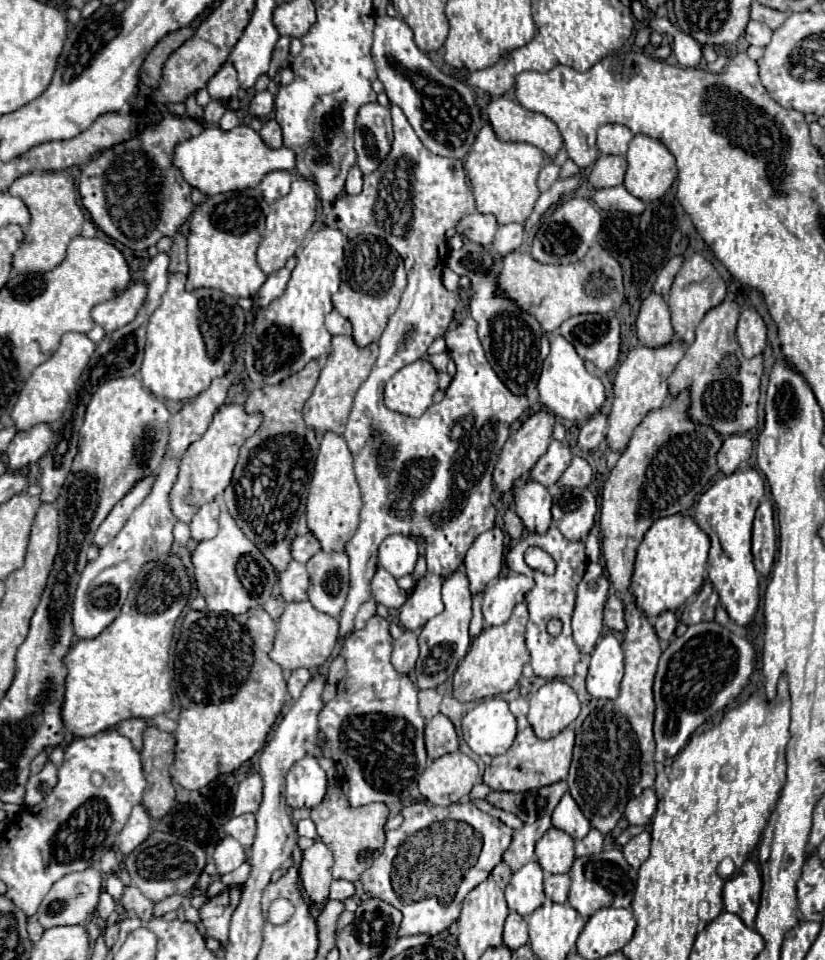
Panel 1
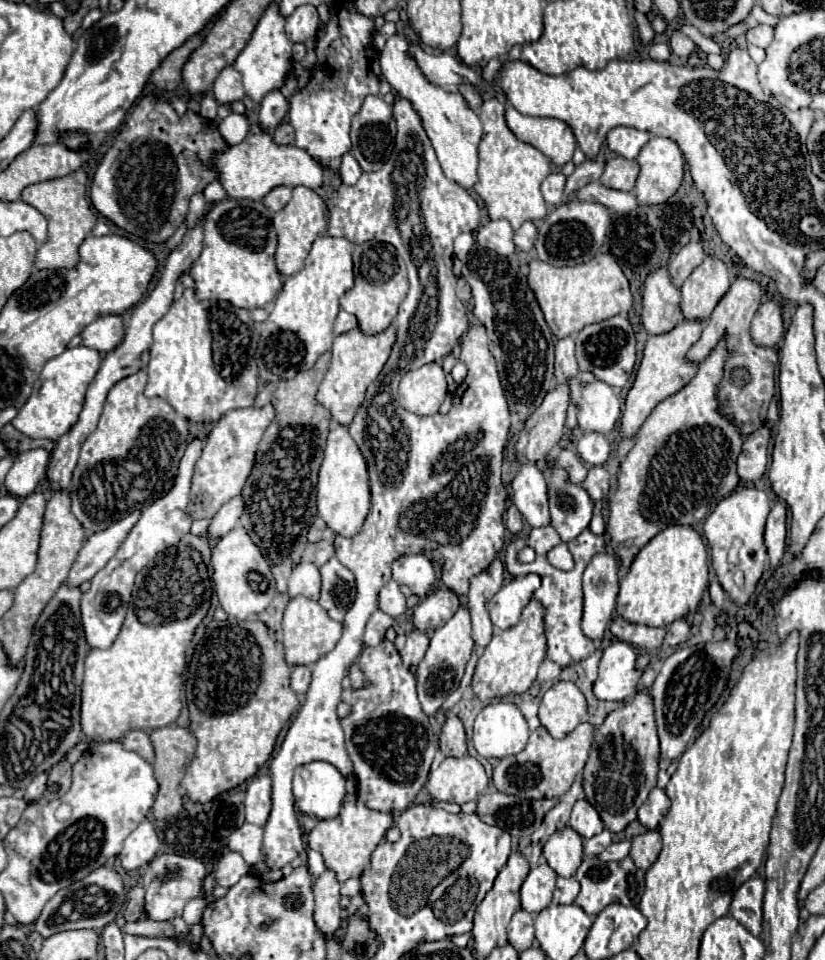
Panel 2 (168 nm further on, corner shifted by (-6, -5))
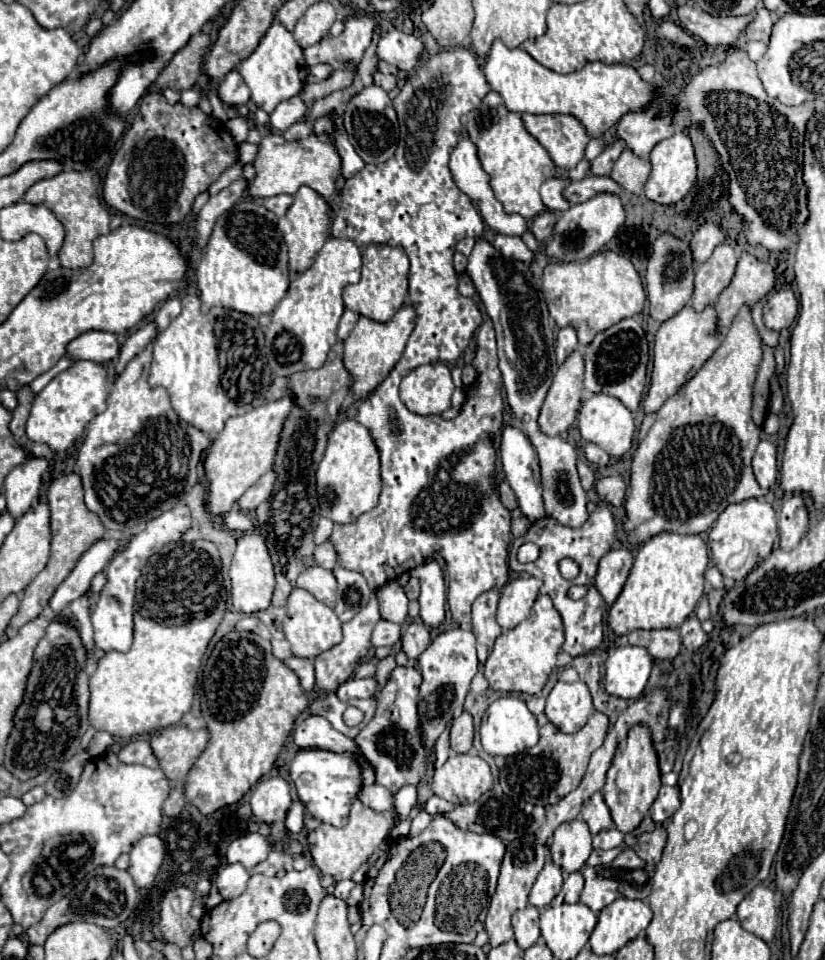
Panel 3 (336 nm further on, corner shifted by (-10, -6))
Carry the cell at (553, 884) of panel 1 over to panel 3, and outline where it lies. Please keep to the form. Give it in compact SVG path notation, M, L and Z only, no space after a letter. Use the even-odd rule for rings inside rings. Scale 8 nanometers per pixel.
M573 872L573 874L567 874L565 876L565 882L563 882L563 888L559 892L559 896L555 898L555 904L575 904L579 902L579 894L583 890L583 876L581 872Z

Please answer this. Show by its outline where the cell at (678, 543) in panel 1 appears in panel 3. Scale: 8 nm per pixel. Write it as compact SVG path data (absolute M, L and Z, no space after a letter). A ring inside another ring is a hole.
M661 532L649 538L637 552L623 592L609 610L609 628L619 636L639 628L679 628L703 598L707 564L707 544L697 534Z

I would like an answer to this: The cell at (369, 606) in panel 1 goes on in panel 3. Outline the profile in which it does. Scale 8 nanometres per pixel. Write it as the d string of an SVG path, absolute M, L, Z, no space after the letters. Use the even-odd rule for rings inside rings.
M379 620L375 630L373 630L373 636L371 636L371 644L375 648L379 646L393 646L397 644L401 638L401 626L395 624L395 622L389 622L389 620Z

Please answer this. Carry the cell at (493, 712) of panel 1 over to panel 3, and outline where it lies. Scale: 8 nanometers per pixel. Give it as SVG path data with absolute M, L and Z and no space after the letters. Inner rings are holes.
M505 696L495 700L487 712L483 714L481 720L481 744L487 754L491 756L513 756L519 754L531 746L537 744L539 740L539 726L535 722L535 716L529 712L527 704L515 696Z

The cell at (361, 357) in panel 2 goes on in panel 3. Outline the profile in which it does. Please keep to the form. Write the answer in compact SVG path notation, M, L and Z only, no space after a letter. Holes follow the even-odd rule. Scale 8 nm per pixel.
M405 304L389 322L381 324L381 322L373 322L365 316L359 318L359 322L355 324L355 328L351 330L351 334L345 340L345 356L343 356L343 364L347 368L347 372L353 378L353 384L349 388L349 398L353 402L359 402L363 398L367 398L389 374L389 370L397 364L397 360L403 354L403 348L409 340L409 334L415 326L415 312L411 310L411 304Z

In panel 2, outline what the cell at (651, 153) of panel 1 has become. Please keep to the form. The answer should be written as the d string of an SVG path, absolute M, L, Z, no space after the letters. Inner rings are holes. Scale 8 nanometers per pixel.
M651 137L641 149L637 163L641 165L635 197L643 205L659 205L679 189L683 181L685 157L679 145L667 137Z

